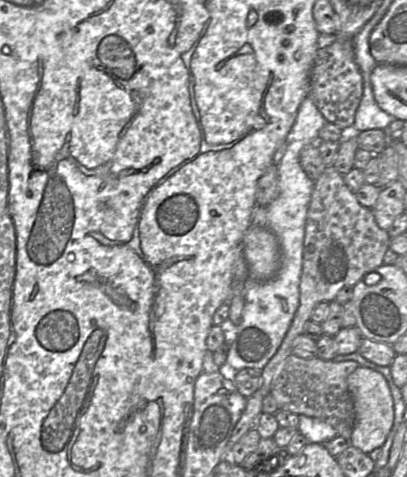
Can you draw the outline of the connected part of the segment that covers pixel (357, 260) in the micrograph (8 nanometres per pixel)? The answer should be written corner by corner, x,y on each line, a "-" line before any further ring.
327,166
322,175
315,181
314,189
309,204
306,220
306,233
304,239
303,268
300,282
299,307
294,315
292,323
276,354
261,370
262,382
255,394
265,397
270,393
273,382
283,368
284,361
292,354
295,339
303,333
305,324
311,320
314,308
320,302
332,302
343,287
353,287
371,272
383,265
386,252
390,249
391,238
387,231
378,226
372,209
362,206
356,196
344,180
344,176
335,170
333,166

